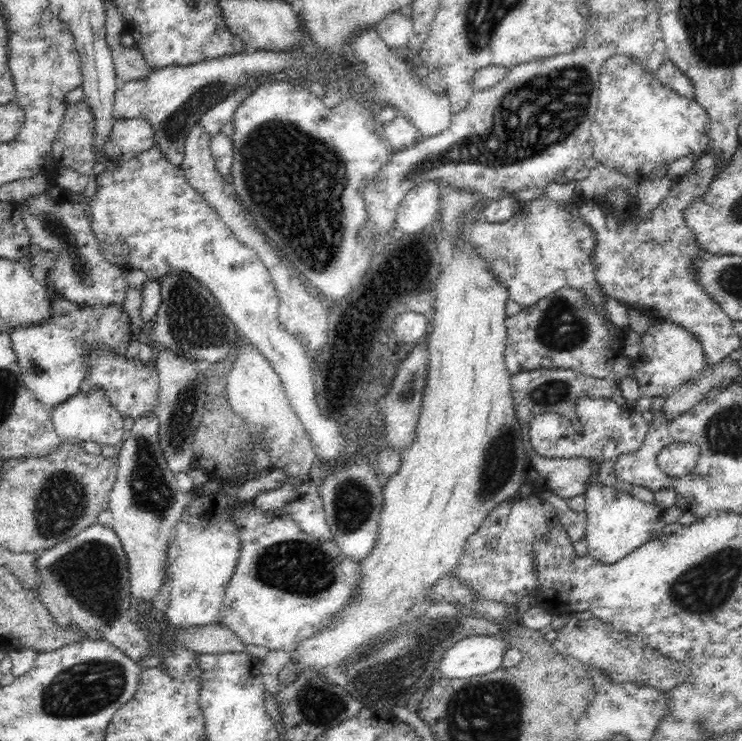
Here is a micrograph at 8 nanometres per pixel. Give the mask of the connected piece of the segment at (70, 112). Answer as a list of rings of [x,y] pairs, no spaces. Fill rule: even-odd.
[[[88,102],[69,104],[53,141],[53,158],[65,168],[90,176],[97,161],[93,154],[95,133],[94,113]]]

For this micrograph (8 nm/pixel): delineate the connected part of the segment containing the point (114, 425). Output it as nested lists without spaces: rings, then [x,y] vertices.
[[[94,388],[88,394],[79,391],[51,410],[54,429],[63,442],[95,442],[97,445],[120,446],[126,437],[121,414],[110,404],[101,388]]]

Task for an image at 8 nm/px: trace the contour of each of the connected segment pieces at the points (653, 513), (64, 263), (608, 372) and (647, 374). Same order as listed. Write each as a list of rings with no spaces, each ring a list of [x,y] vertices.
[[[599,472],[592,474],[588,488],[584,492],[585,513],[587,516],[585,537],[587,552],[594,560],[604,564],[614,564],[639,546],[656,540],[662,534],[665,522],[662,513],[654,503],[646,504],[627,492],[611,486],[604,486]]]
[[[52,183],[41,194],[17,204],[17,208],[21,210],[33,244],[58,254],[46,275],[50,287],[76,306],[123,306],[129,288],[126,281],[129,270],[110,264],[104,258],[88,218],[84,191],[72,193]]]
[[[564,287],[556,290],[552,294],[546,295],[544,298],[541,298],[529,307],[523,307],[520,312],[516,315],[512,315],[507,317],[506,319],[506,329],[508,329],[508,342],[506,344],[506,350],[504,352],[504,360],[506,361],[506,368],[510,371],[510,374],[516,374],[522,371],[527,370],[536,370],[539,368],[551,368],[551,369],[574,369],[580,371],[580,373],[584,374],[587,377],[596,377],[596,378],[606,378],[612,375],[612,366],[608,363],[608,352],[612,350],[612,342],[616,340],[617,336],[622,336],[626,334],[628,330],[620,329],[618,326],[612,324],[612,328],[607,327],[607,320],[610,319],[608,312],[601,312],[601,310],[597,310],[593,304],[584,296],[584,293],[581,290],[570,289],[568,287]]]
[[[673,322],[650,325],[641,335],[641,347],[635,358],[631,359],[638,379],[638,389],[642,396],[668,398],[681,384],[691,381],[707,366],[701,342],[689,331]]]

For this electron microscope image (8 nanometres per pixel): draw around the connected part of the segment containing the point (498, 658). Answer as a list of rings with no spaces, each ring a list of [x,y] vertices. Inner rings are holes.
[[[470,636],[457,641],[440,660],[438,668],[444,678],[471,678],[491,674],[502,667],[505,651],[510,647],[506,640],[496,636]]]

